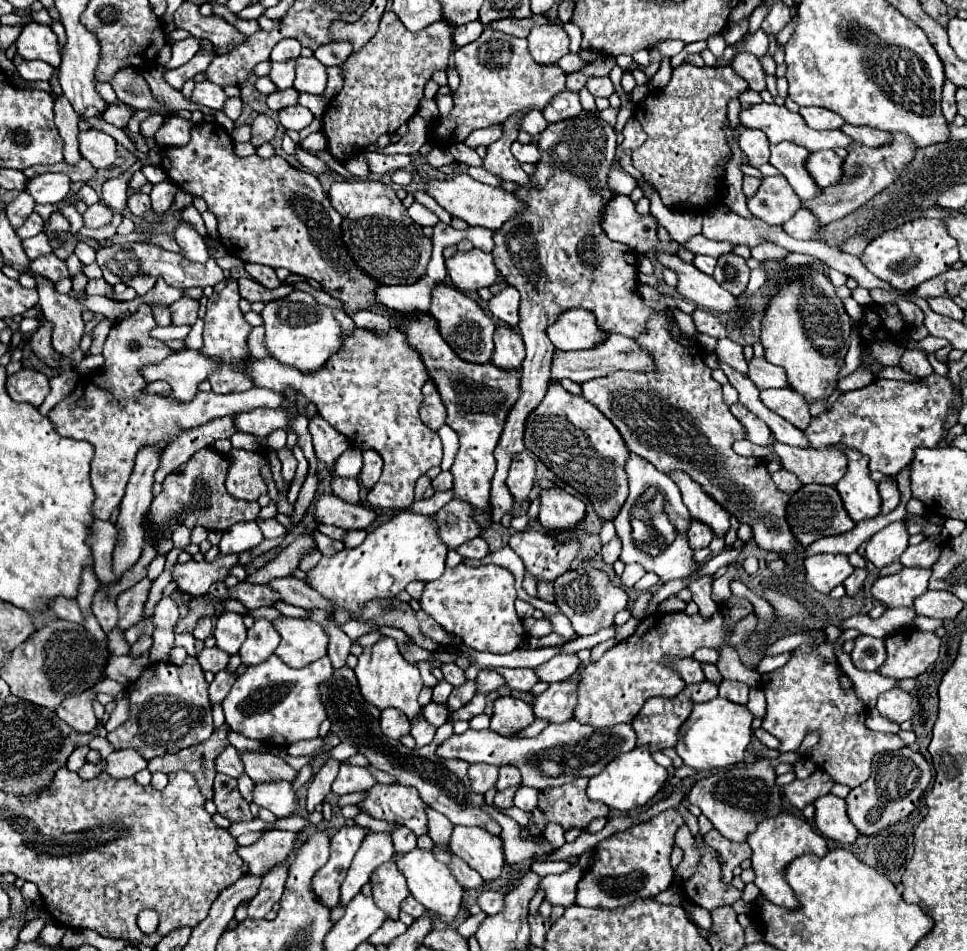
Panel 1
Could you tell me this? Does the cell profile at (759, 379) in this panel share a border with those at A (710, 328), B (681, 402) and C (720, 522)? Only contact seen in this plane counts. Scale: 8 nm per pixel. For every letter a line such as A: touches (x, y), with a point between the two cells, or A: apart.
A: apart
B: apart
C: apart

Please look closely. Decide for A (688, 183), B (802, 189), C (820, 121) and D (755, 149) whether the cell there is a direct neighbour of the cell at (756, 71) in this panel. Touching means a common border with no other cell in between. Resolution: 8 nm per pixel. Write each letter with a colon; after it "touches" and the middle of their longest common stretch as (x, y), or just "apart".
A: touches (739, 75)
B: apart
C: apart
D: apart

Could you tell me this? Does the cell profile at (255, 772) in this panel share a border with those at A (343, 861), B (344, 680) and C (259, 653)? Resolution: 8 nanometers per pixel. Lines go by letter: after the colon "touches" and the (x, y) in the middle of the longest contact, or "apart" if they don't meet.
A: apart
B: apart
C: apart

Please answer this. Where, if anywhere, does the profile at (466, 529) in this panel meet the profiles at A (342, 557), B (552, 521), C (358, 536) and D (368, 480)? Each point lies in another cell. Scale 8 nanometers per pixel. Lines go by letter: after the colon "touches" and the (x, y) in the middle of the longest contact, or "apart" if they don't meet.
A: touches (437, 533)
B: apart
C: apart
D: apart

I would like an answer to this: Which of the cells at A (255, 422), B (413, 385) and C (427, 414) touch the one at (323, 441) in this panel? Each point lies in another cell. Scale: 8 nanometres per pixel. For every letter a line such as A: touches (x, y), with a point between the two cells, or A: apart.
A: touches (311, 442)
B: touches (334, 428)
C: apart

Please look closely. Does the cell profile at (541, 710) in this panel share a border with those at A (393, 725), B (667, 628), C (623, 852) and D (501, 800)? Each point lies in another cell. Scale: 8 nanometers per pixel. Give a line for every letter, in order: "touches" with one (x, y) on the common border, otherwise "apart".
A: apart
B: touches (576, 700)
C: apart
D: apart

